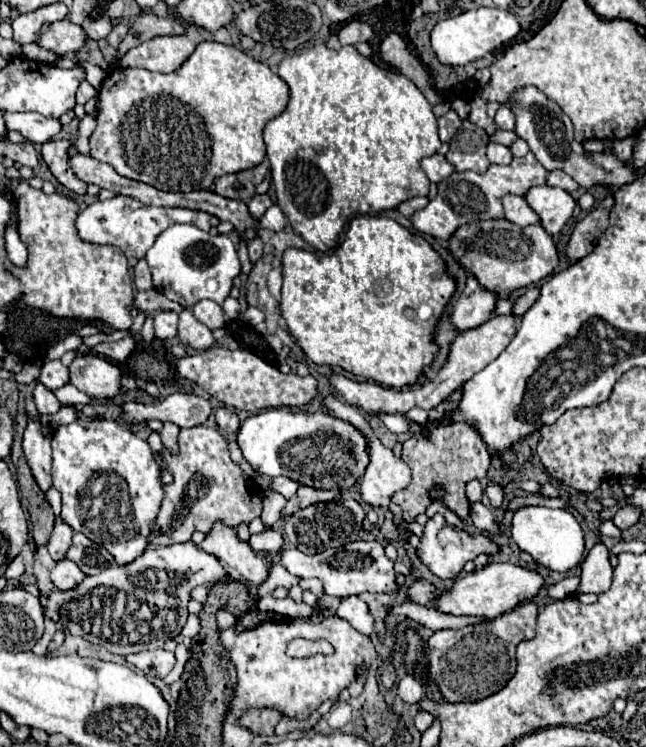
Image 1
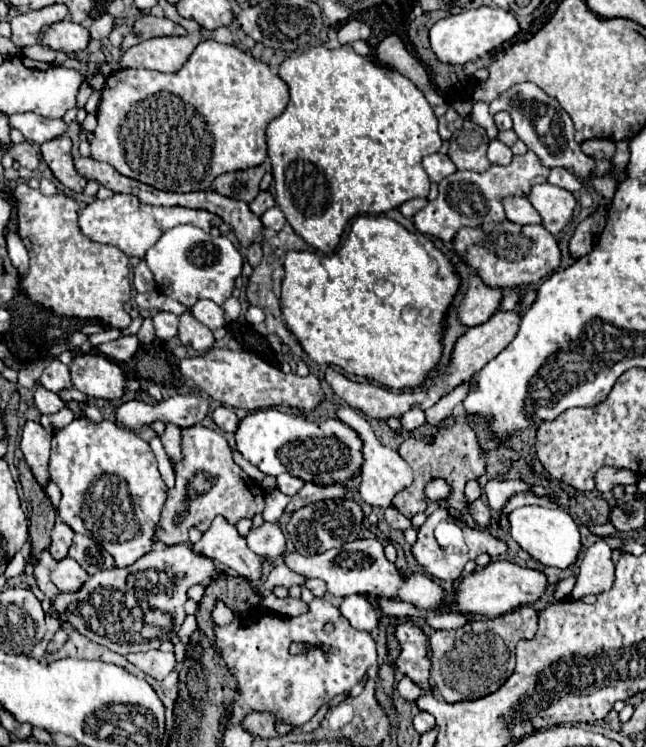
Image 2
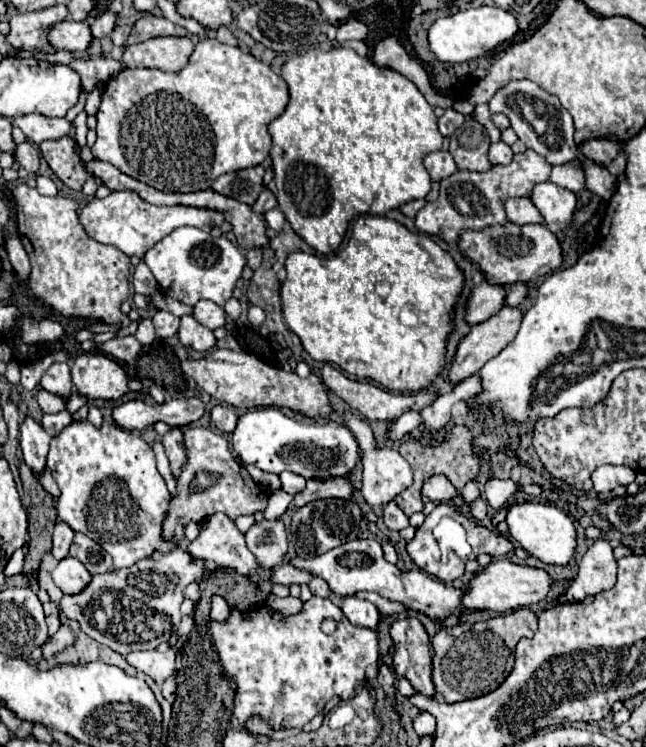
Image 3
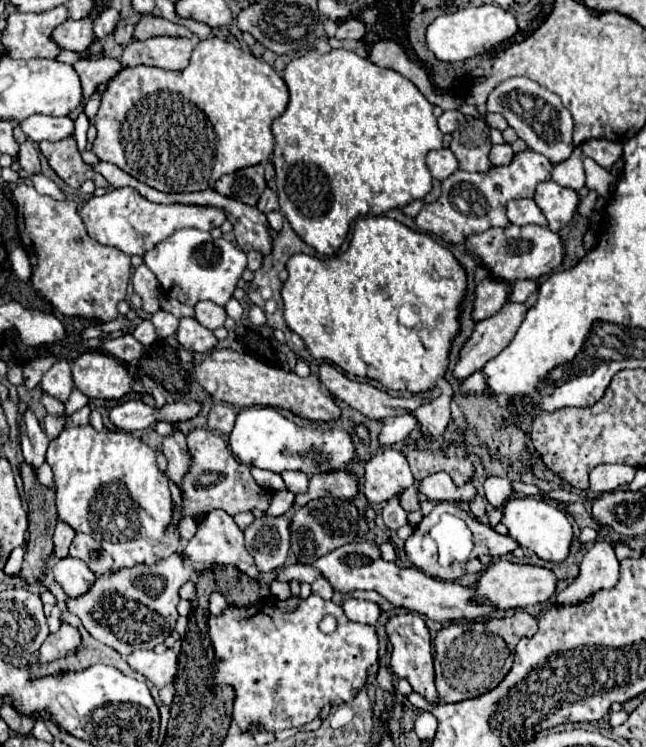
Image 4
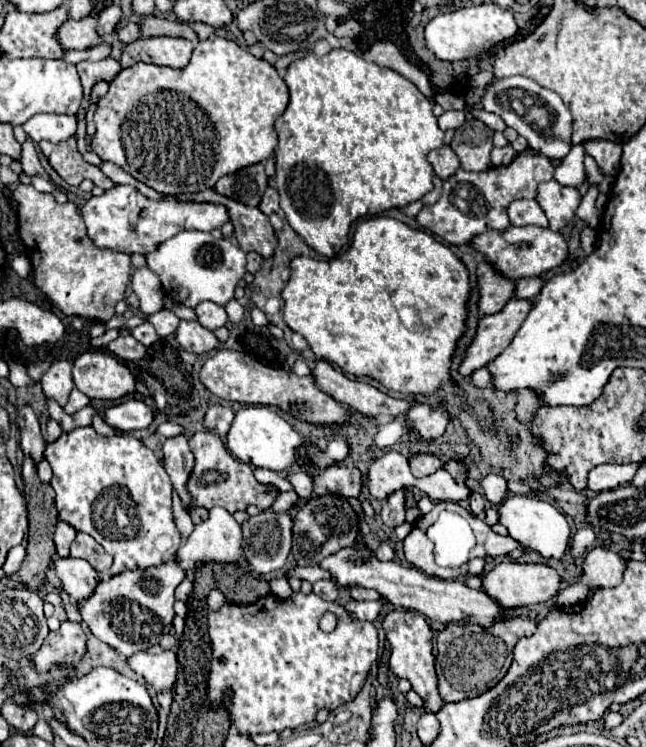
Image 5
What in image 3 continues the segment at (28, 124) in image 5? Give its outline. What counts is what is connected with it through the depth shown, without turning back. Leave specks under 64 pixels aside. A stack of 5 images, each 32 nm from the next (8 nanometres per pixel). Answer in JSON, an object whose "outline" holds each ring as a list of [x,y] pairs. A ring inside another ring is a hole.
{"outline":[[[24,114],[12,118],[12,124],[24,132],[24,136],[36,144],[44,140],[58,140],[68,134],[70,122],[66,118],[46,118],[42,114]]]}

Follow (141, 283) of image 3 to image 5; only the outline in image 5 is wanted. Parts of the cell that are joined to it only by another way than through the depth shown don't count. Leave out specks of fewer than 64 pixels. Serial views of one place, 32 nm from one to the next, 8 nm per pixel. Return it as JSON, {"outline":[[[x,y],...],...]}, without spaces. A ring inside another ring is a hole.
{"outline":[[[142,266],[132,274],[132,290],[140,298],[140,310],[144,314],[150,316],[162,310],[162,284],[148,266]]]}

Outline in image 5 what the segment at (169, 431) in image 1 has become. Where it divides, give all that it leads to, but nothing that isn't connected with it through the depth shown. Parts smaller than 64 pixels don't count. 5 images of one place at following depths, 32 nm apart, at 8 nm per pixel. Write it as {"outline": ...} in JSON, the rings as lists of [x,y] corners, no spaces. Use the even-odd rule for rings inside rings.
{"outline":[[[178,434],[178,436],[172,436],[172,438],[166,438],[164,442],[164,470],[168,472],[174,488],[178,490],[180,498],[182,498],[182,504],[186,506],[190,496],[186,492],[186,480],[188,480],[188,472],[192,470],[192,464],[194,464],[194,456],[188,448],[188,440],[184,434]]]}

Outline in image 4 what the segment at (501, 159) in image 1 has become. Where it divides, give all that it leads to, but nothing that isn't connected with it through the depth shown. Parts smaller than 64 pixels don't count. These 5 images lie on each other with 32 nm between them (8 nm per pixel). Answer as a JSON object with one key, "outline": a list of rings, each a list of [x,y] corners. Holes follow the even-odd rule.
{"outline":[[[494,144],[492,150],[490,150],[490,162],[494,166],[502,166],[502,164],[510,164],[512,162],[512,148],[510,144]]]}

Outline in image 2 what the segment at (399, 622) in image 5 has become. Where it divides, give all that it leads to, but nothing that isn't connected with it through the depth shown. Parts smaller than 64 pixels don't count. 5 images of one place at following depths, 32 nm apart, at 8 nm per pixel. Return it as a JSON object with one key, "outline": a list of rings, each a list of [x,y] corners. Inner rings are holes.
{"outline":[[[414,622],[400,624],[396,628],[396,638],[400,642],[400,658],[398,658],[398,668],[406,676],[410,676],[416,684],[420,684],[422,690],[430,692],[432,686],[428,682],[428,672],[430,672],[430,660],[428,660],[428,638],[422,634],[422,630]]]}

